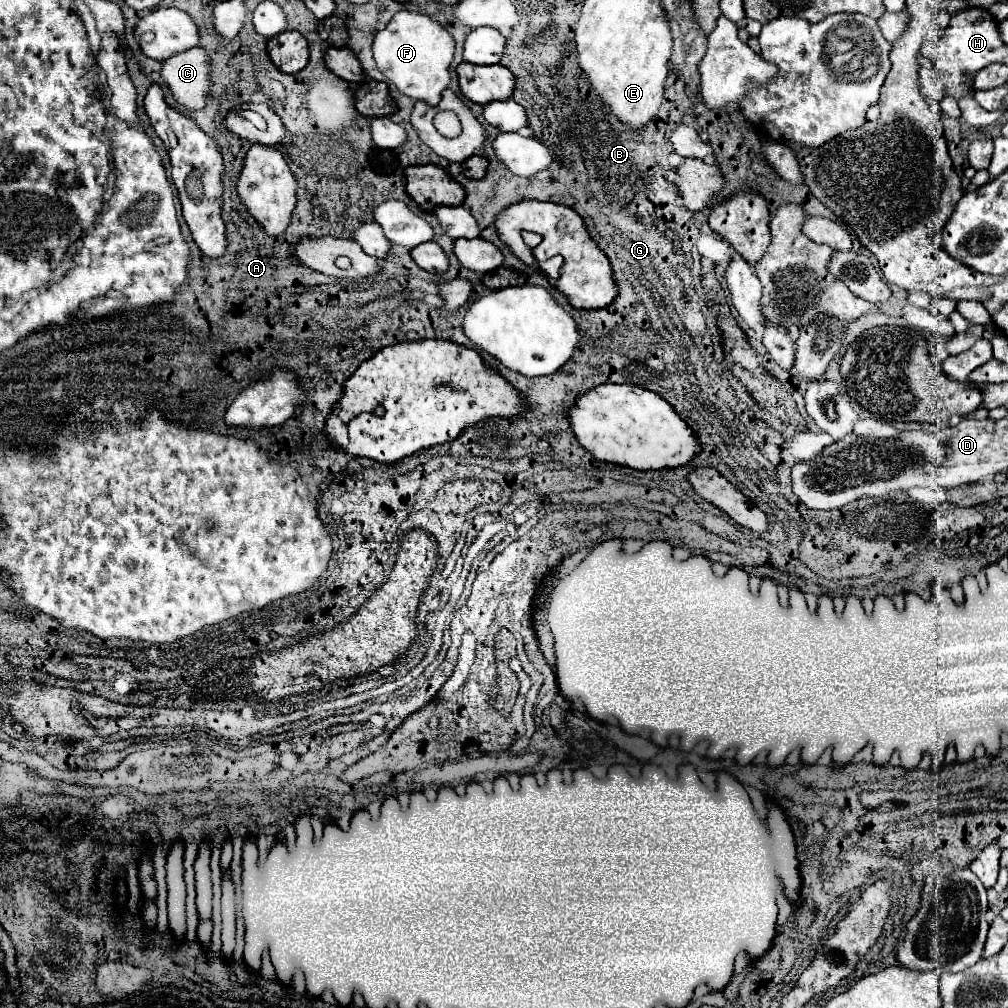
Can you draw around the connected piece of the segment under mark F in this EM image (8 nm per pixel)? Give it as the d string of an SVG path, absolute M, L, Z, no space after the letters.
M398 11L390 23L374 35L372 53L378 71L382 71L402 95L414 101L424 101L430 107L438 105L440 93L450 81L448 67L454 57L454 39L442 25L422 13Z

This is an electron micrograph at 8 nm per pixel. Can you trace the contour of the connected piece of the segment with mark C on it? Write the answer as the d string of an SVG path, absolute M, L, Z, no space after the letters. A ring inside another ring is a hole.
M200 47L176 53L162 61L160 79L168 85L170 93L188 111L204 107L210 77L208 77L208 55Z

